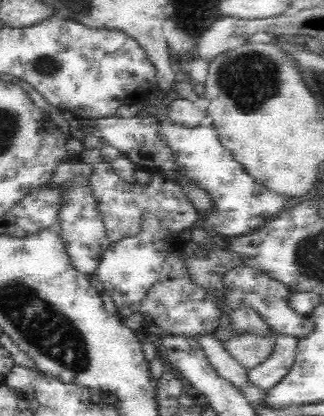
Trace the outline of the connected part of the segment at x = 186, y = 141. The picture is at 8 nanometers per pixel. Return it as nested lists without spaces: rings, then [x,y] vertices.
[[[162,121],[160,133],[168,141],[172,150],[176,151],[176,163],[180,165],[178,172],[188,175],[206,189],[216,206],[217,214],[207,221],[214,226],[216,233],[226,236],[244,236],[254,233],[260,227],[268,225],[276,215],[293,206],[293,199],[278,194],[266,185],[258,182],[256,177],[234,159],[232,152],[220,142],[218,133],[213,126],[184,128]]]

